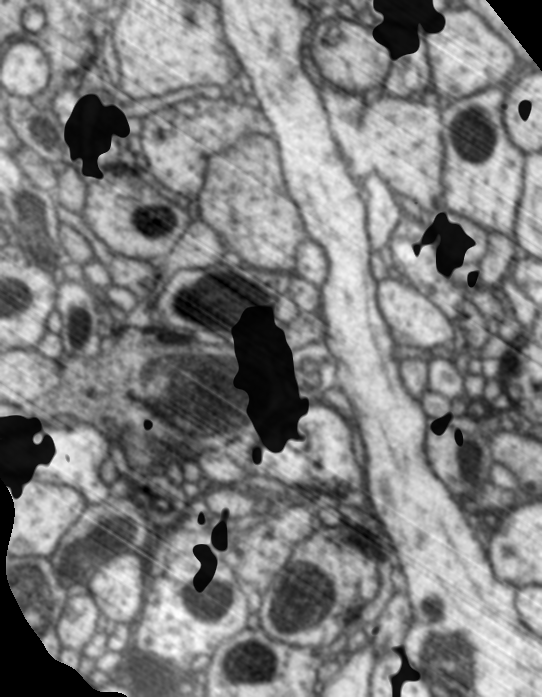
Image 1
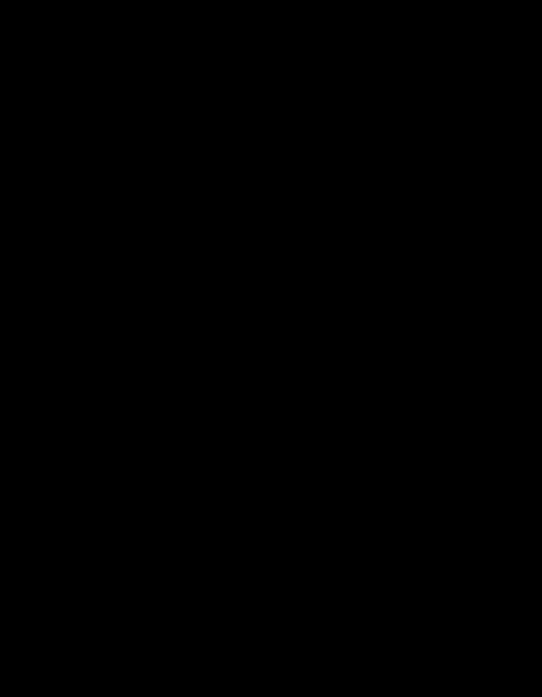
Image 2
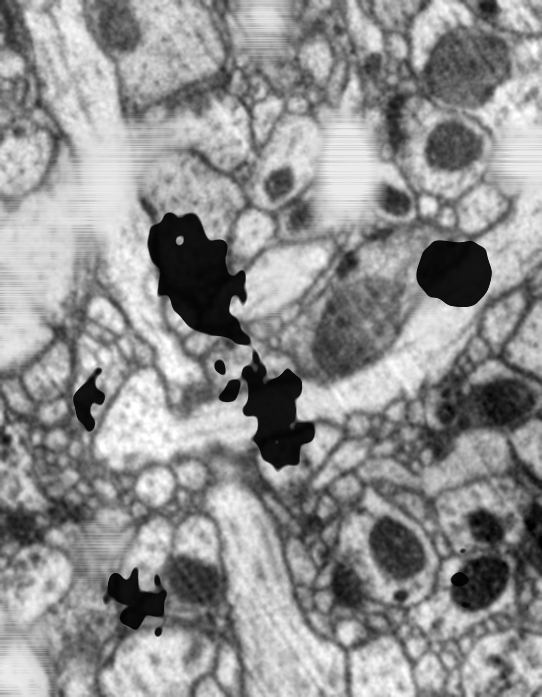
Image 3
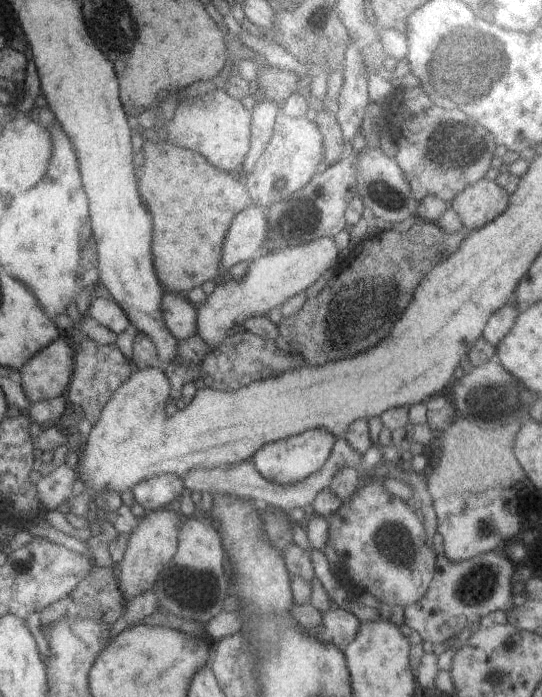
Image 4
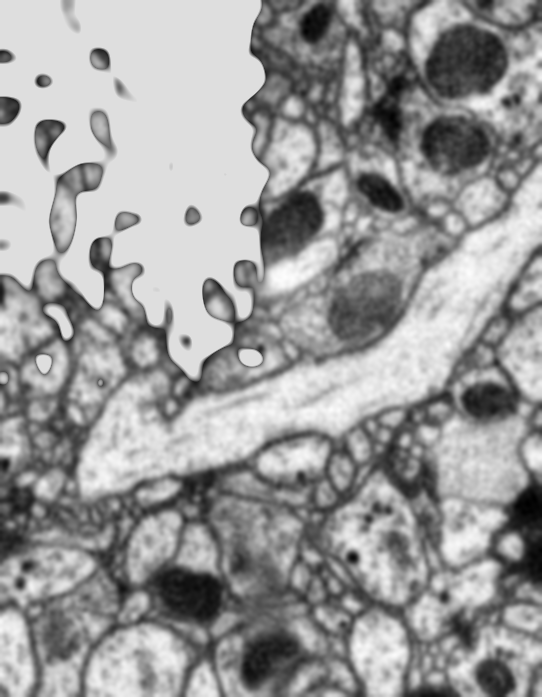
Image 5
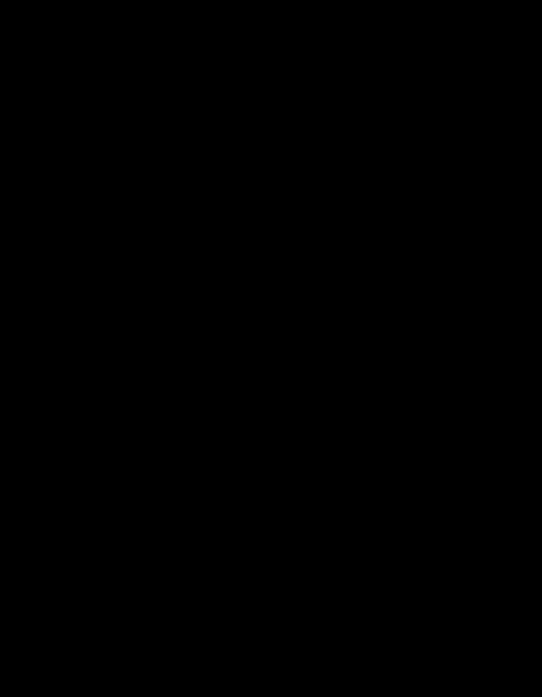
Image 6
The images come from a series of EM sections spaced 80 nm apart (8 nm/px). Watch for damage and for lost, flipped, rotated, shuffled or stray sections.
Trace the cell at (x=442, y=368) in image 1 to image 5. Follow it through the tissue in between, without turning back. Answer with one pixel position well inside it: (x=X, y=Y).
(x=148, y=496)

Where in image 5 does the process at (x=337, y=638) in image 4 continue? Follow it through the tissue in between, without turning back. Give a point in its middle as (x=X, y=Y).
(x=337, y=621)

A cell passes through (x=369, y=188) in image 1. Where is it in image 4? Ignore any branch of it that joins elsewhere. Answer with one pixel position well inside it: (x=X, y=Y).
(x=105, y=311)

